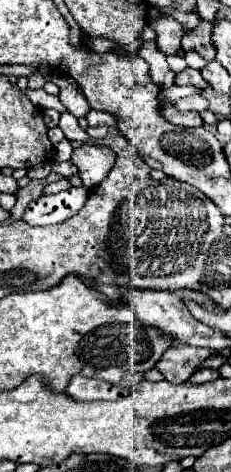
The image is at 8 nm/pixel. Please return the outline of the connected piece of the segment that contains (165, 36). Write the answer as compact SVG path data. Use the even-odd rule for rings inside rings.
M166 16L166 18L160 18L158 22L152 22L152 28L158 34L156 44L162 54L168 56L168 54L178 54L182 50L180 38L184 34L184 28L172 16Z

